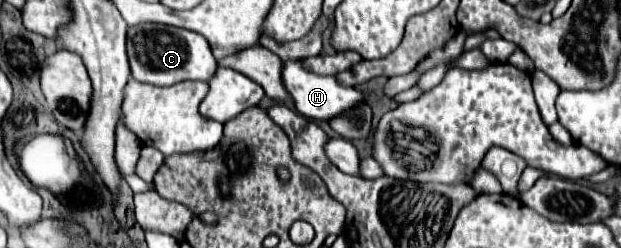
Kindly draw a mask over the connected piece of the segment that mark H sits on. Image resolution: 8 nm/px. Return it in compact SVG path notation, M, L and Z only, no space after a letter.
M299 60L285 62L283 84L285 84L287 92L291 92L297 112L311 120L333 120L335 116L341 116L343 112L347 112L367 100L361 90L345 88L345 86L337 84L337 80L333 76L315 76L313 72L305 72L303 66L299 64Z

